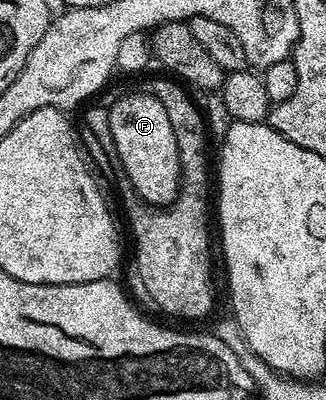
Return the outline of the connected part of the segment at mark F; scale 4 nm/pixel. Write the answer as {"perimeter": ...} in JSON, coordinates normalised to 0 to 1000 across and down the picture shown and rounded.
{"perimeter":[[[442,225],[362,243],[328,263],[328,275],[350,375],[374,395],[380,450],[460,513],[528,510],[552,483],[552,398],[521,290],[497,255],[463,228]]]}

